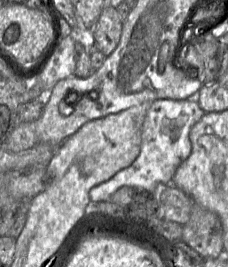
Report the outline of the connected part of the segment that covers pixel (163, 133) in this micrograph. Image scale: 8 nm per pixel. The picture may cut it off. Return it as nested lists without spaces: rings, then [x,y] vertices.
[[[197,95],[193,99],[153,101],[143,121],[140,152],[137,158],[129,167],[93,187],[89,191],[91,201],[110,201],[110,197],[123,186],[152,193],[158,183],[172,183],[177,168],[191,153],[190,129],[201,120],[204,114],[197,102]]]

